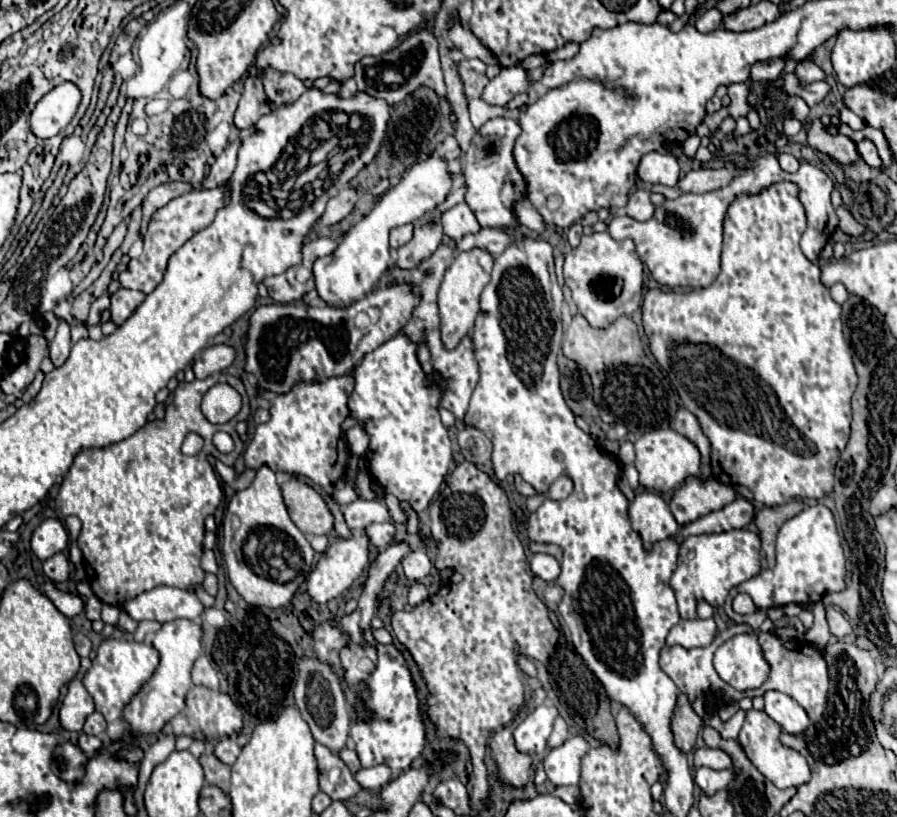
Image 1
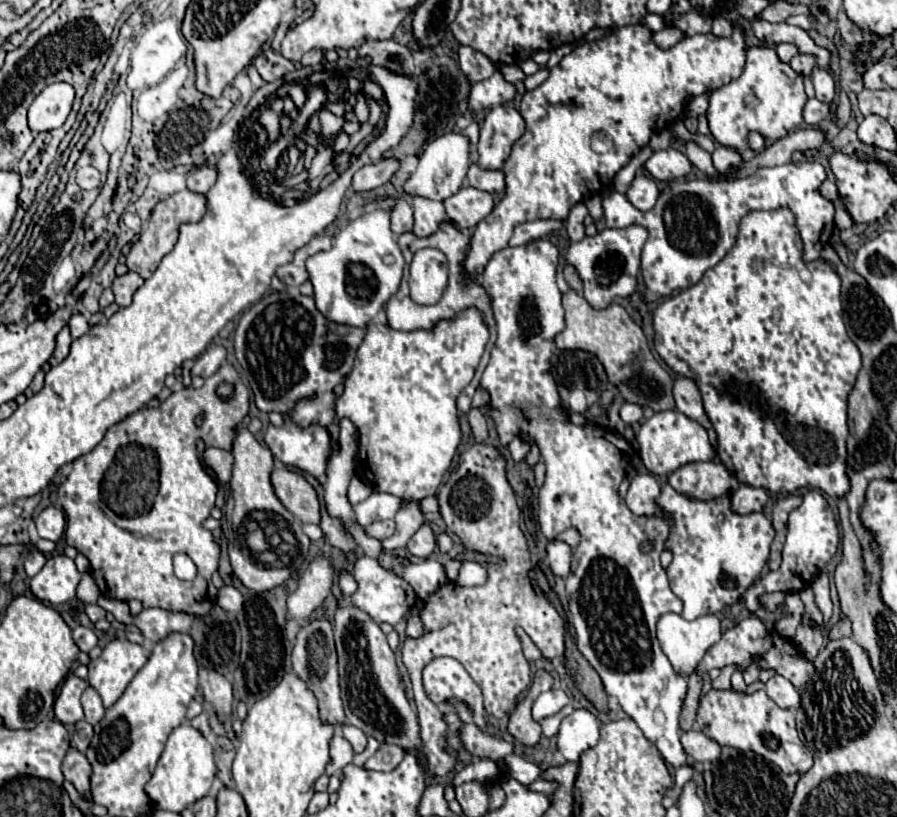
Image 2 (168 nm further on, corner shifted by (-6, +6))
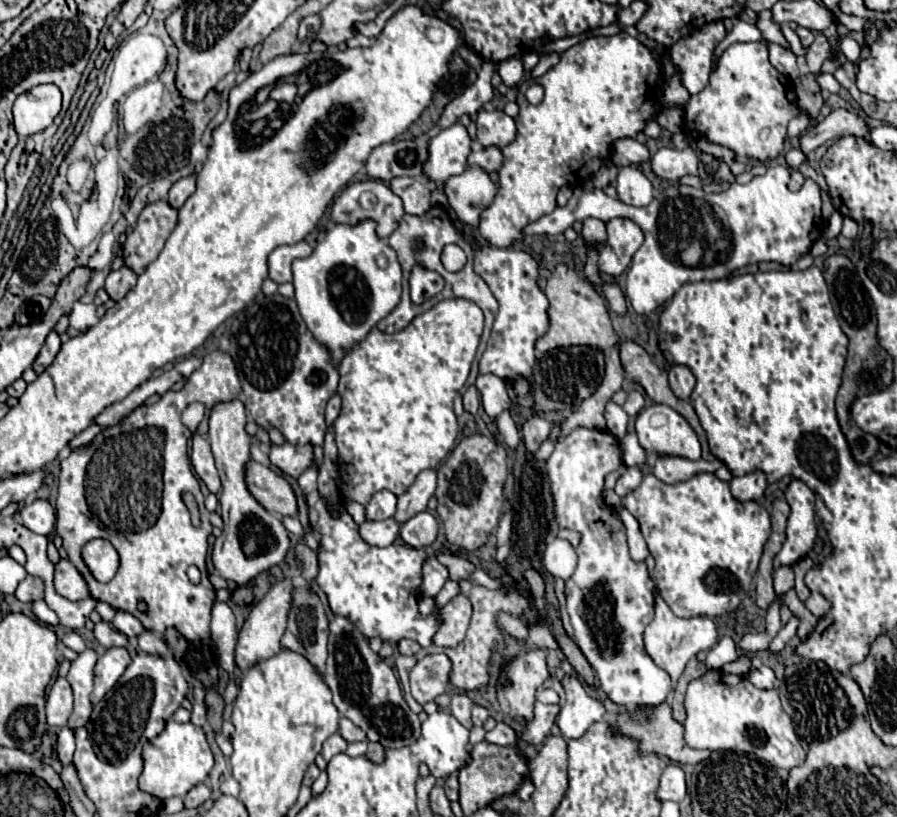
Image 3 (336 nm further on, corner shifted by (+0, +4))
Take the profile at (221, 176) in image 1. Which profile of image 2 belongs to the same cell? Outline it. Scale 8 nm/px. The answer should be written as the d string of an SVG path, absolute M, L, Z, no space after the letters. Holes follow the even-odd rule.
M206 166L206 168L198 168L198 170L190 172L186 184L188 184L190 190L200 192L200 194L206 194L214 186L216 180L218 180L218 170Z

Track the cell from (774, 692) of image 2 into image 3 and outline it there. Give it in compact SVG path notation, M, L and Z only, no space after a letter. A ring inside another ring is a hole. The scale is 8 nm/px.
M760 666L758 670L750 670L748 672L748 680L756 686L756 688L774 688L776 676L768 666Z

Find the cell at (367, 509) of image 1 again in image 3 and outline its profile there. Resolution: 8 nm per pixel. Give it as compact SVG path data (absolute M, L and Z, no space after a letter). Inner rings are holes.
M380 490L366 506L366 520L386 520L396 512L396 496L390 490Z

